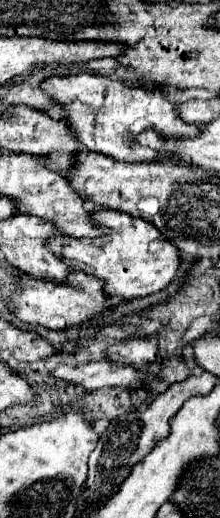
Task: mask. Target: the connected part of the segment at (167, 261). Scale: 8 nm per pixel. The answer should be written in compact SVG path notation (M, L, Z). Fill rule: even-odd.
M98 209L92 213L92 223L96 223L96 227L108 229L108 233L96 239L68 239L58 235L48 239L46 249L60 257L68 267L102 279L102 291L108 297L144 297L164 289L176 277L180 265L178 251L156 231L156 227L152 227L152 223L112 209Z

